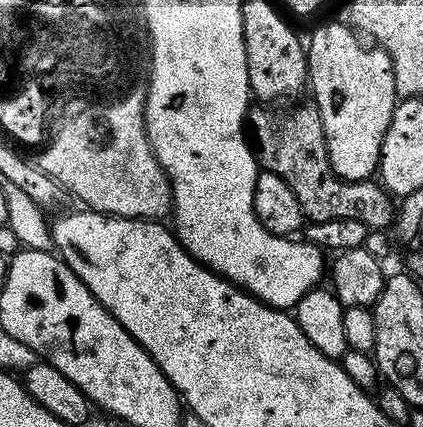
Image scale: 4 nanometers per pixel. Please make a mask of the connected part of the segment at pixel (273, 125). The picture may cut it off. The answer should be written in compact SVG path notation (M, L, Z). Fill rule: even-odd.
M307 102L308 104L300 104L297 108L288 108L292 106L252 106L249 107L246 117L247 127L250 129L250 140L254 145L254 151L256 154L257 165L263 171L270 174L278 174L278 178L282 178L282 182L286 182L286 186L290 186L290 190L294 190L294 194L298 197L298 206L302 206L304 211L305 221L308 222L330 222L330 218L354 218L358 222L362 222L370 230L376 230L376 228L386 228L386 230L393 227L394 219L394 200L390 195L387 188L383 184L377 182L375 179L370 180L353 180L351 182L345 182L336 175L336 171L330 166L330 158L328 157L328 151L326 150L326 134L322 130L322 118L320 117L320 111L315 102Z

